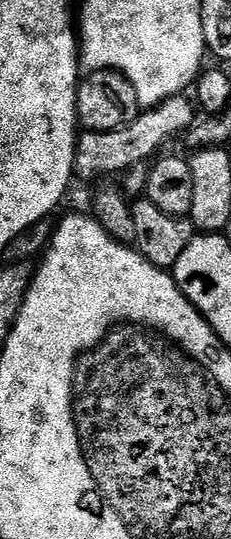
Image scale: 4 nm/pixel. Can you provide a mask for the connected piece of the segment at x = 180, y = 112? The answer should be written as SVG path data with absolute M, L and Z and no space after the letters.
M184 96L168 98L165 102L160 102L158 106L146 109L129 126L107 132L90 130L82 133L77 139L76 173L80 177L82 174L85 178L105 180L108 179L105 178L108 174L121 176L135 166L148 163L158 153L156 150L160 146L167 145L176 134L178 136L184 135L194 124L193 108L195 110L195 106L192 101L190 102Z

